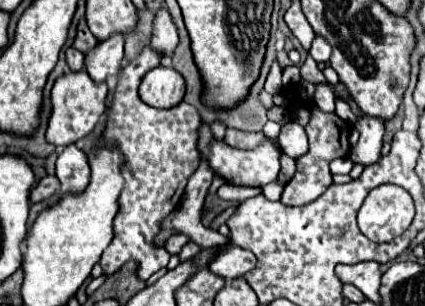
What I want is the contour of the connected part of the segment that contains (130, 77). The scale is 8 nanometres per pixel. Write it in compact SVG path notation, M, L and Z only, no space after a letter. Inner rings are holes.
M145 47L129 65L121 69L111 107L107 113L107 127L101 135L101 147L109 147L119 155L123 189L119 195L119 211L113 221L113 241L101 255L101 269L105 275L119 271L127 261L139 263L139 277L149 279L161 267L167 267L169 253L155 245L159 221L167 217L181 201L187 177L199 167L199 151L195 147L201 117L189 103L179 103L173 109L153 109L139 97L139 85L147 71L157 67L161 57Z

